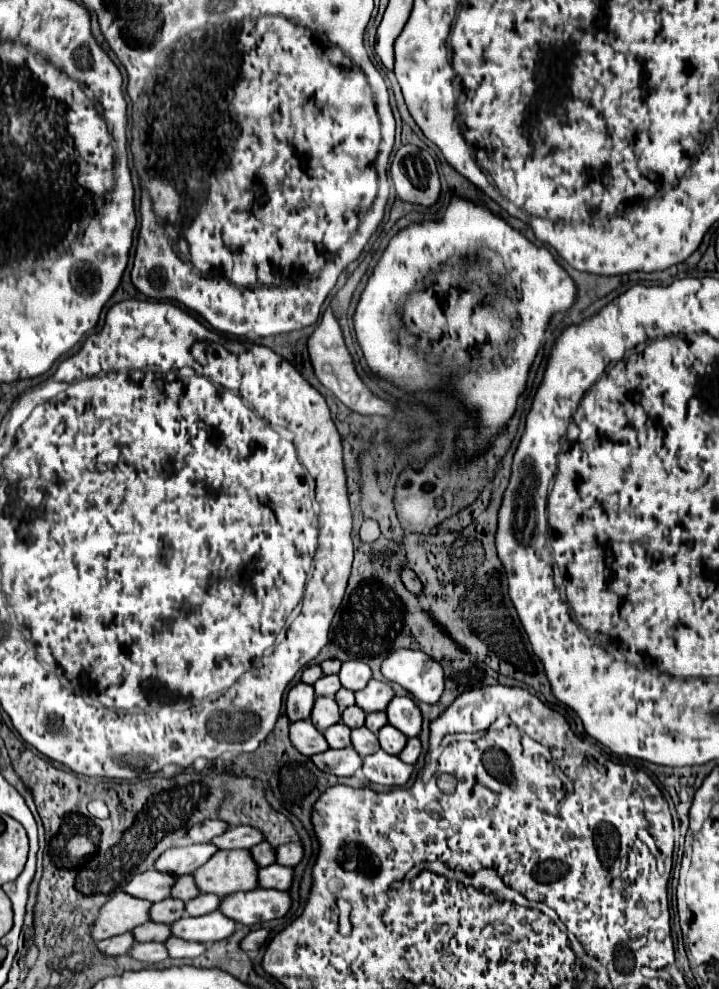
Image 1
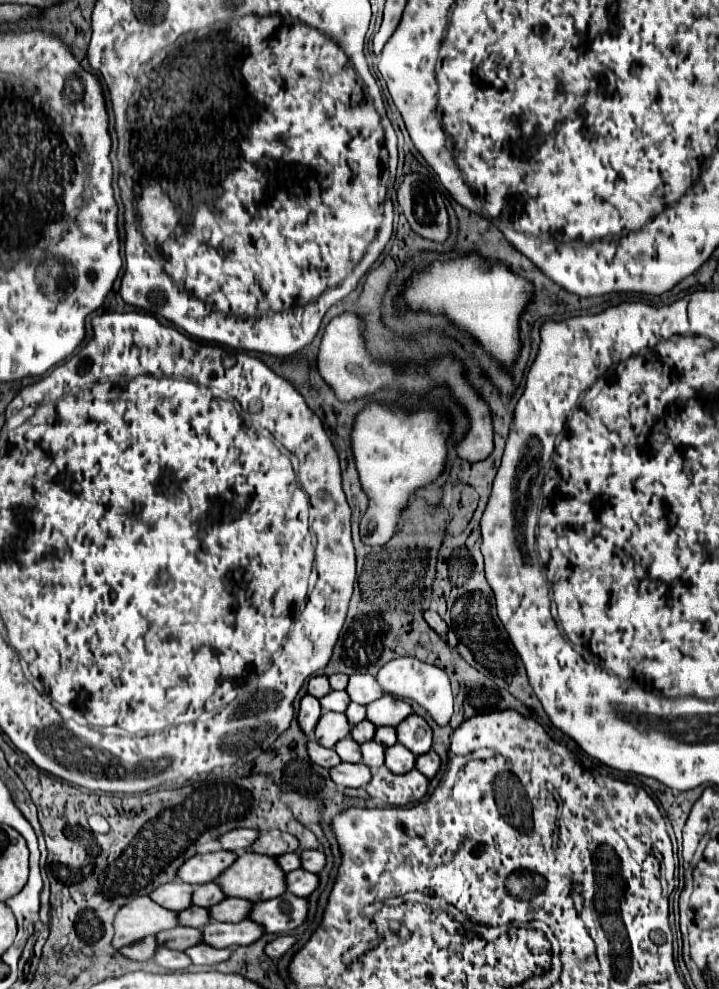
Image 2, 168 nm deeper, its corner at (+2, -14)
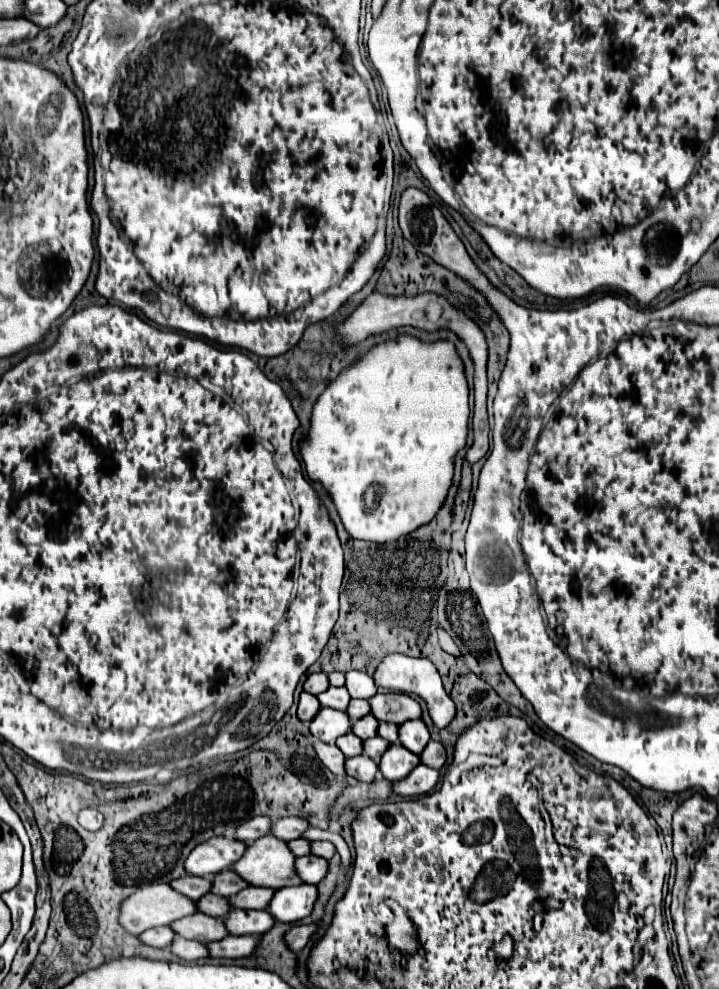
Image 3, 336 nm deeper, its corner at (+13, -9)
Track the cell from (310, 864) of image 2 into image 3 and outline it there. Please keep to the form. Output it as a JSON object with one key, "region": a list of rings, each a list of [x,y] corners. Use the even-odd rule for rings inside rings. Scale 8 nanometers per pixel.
{"region":[[[314,841],[312,853],[320,855],[320,857],[326,857],[326,859],[332,859],[332,855],[336,853],[336,847],[330,841]]]}

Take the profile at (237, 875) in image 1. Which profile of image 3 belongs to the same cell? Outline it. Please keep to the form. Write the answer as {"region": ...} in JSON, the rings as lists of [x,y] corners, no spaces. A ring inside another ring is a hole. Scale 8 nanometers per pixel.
{"region":[[[264,835],[248,845],[246,853],[232,869],[250,885],[282,889],[288,885],[302,885],[294,861],[296,857],[290,853],[286,841],[274,835]]]}

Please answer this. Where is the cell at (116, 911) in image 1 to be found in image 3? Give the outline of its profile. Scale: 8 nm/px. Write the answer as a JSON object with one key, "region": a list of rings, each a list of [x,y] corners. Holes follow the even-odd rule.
{"region":[[[168,881],[138,889],[122,903],[120,923],[130,933],[144,933],[158,925],[170,925],[182,917],[198,913],[196,901],[170,889]]]}

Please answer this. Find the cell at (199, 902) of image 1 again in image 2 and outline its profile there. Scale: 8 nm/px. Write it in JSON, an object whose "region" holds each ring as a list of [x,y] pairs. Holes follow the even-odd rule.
{"region":[[[225,898],[217,906],[209,908],[209,916],[211,920],[217,920],[217,922],[241,922],[243,918],[247,918],[249,910],[251,910],[249,900]]]}

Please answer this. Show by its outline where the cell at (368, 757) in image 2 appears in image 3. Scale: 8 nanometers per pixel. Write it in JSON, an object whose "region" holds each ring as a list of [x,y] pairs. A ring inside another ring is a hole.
{"region":[[[372,737],[372,739],[366,739],[366,741],[364,741],[364,753],[366,753],[368,757],[372,757],[376,763],[380,761],[382,753],[384,753],[388,747],[390,747],[390,743],[384,741],[382,737]]]}

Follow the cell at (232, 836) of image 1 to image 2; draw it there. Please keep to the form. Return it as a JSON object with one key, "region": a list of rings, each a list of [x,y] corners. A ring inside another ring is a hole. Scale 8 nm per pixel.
{"region":[[[269,830],[269,832],[261,832],[257,836],[257,840],[253,842],[253,848],[249,848],[249,850],[259,852],[259,854],[281,856],[285,852],[297,852],[299,850],[299,842],[297,842],[295,836],[291,836],[287,832]]]}

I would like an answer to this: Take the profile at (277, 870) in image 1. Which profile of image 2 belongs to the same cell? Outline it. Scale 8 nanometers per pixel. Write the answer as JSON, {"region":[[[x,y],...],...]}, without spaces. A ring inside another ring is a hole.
{"region":[[[293,870],[289,874],[285,874],[285,886],[287,892],[297,894],[297,896],[309,896],[319,884],[317,874],[311,874],[307,870]]]}

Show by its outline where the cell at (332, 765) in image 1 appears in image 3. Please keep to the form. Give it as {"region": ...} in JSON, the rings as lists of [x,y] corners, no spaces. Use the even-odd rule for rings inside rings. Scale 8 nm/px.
{"region":[[[358,755],[352,759],[346,759],[346,773],[358,781],[372,783],[378,773],[378,763],[366,755]]]}

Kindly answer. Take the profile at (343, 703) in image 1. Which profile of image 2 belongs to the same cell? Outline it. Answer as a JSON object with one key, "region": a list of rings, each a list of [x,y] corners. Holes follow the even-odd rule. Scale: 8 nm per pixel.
{"region":[[[351,702],[351,704],[347,706],[347,710],[345,710],[345,716],[347,716],[349,724],[355,726],[355,724],[359,724],[361,720],[365,720],[365,706]]]}

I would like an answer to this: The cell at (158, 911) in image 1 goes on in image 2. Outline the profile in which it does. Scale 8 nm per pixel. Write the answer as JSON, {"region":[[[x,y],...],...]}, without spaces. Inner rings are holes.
{"region":[[[189,906],[187,910],[181,910],[181,926],[195,926],[195,928],[203,928],[209,922],[209,912],[207,908],[199,908],[199,906]]]}

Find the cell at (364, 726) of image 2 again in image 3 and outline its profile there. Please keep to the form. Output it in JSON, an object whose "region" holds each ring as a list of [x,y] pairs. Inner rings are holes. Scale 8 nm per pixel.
{"region":[[[366,715],[358,721],[354,721],[352,725],[352,731],[360,737],[360,739],[370,739],[370,737],[376,737],[378,735],[378,719],[374,715]]]}

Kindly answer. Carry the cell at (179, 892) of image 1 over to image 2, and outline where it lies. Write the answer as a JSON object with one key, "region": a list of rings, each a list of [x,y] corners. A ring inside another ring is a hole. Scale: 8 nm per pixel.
{"region":[[[215,882],[195,886],[195,890],[193,890],[193,906],[209,908],[209,906],[221,902],[223,898],[225,898],[225,896],[223,896],[223,892],[219,890],[219,886],[217,886]]]}

